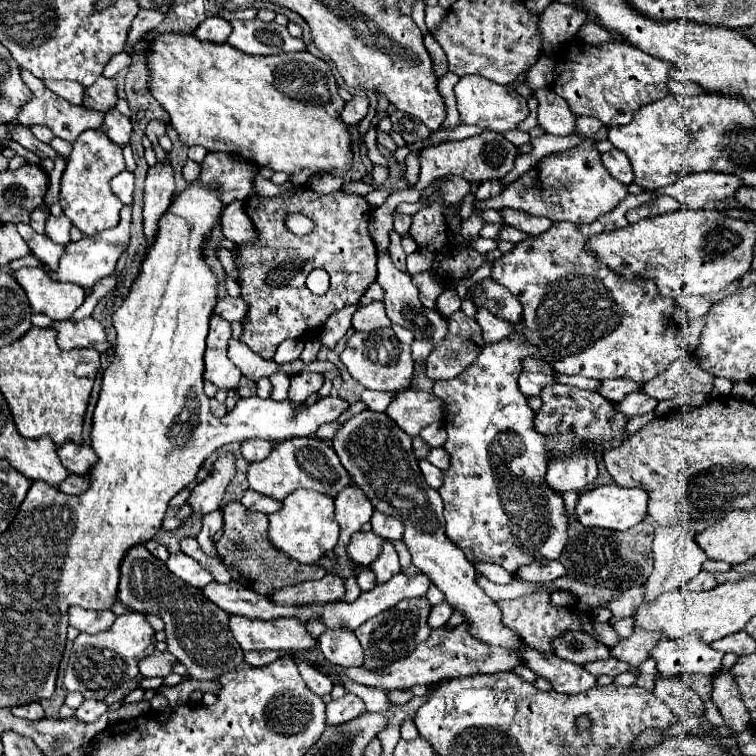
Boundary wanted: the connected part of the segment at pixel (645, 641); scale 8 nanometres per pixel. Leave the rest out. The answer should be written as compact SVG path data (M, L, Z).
M633 630L633 634L627 640L621 640L617 646L613 646L611 658L617 658L631 666L631 672L637 672L639 664L649 658L649 650L659 642L659 638L653 638L653 634L645 634L645 630Z

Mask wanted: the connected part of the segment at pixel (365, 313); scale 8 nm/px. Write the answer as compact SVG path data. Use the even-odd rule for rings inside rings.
M381 300L359 308L355 314L355 320L357 320L357 322L353 322L355 330L377 330L377 328L391 326Z

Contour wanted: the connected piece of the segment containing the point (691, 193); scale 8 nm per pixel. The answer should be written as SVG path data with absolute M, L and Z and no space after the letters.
M697 172L681 178L679 182L657 190L655 194L667 194L679 200L687 208L703 208L707 202L729 198L733 190L741 186L741 178L725 172Z

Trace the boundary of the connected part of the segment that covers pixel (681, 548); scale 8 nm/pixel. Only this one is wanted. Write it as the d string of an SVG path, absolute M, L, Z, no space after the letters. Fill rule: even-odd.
M681 524L675 526L657 526L655 528L655 540L653 540L653 554L655 554L655 570L645 582L645 602L651 602L657 598L657 594L675 590L695 578L703 566L705 552L695 544L695 532L685 530Z

